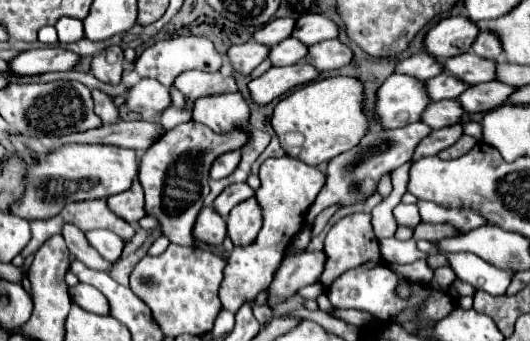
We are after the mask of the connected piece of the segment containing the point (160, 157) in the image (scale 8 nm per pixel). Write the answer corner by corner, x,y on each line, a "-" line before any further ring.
189,121
167,131
143,153
139,165
139,183
145,191
145,213
157,217
161,233
171,243
193,245
193,223
203,209
203,201
209,193
211,163
221,153
241,149
247,141
245,137
247,135
243,131
215,135
205,125

